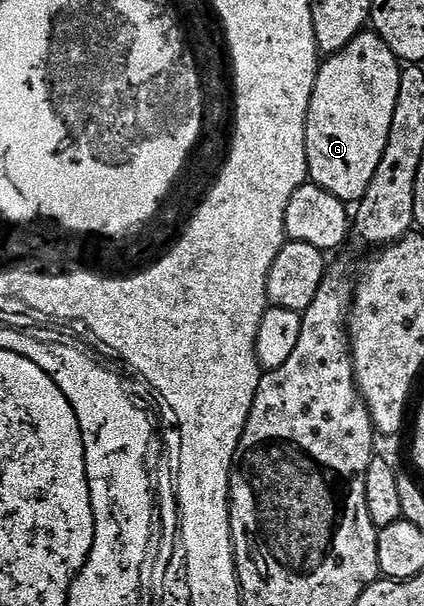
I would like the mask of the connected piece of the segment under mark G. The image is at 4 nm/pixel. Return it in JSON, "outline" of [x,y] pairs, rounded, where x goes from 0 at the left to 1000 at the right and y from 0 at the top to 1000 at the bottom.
{"outline":[[[880,50],[847,54],[809,83],[755,101],[719,210],[736,302],[816,333],[849,333],[861,325],[884,281],[894,281],[903,248],[913,248],[948,117],[913,69]]]}

